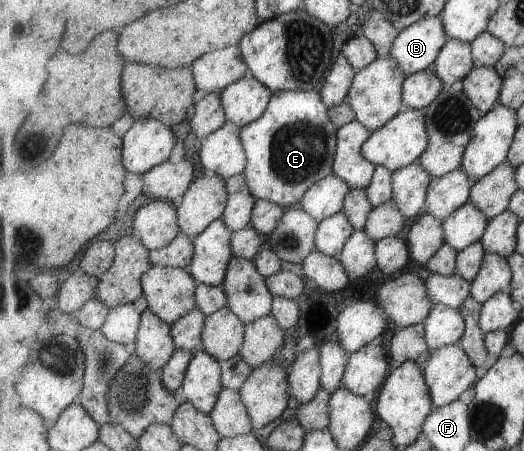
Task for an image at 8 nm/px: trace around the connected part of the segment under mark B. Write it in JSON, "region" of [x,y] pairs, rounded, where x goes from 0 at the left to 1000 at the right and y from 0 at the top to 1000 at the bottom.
{"region":[[[840,35],[807,38],[758,78],[746,124],[754,126],[777,169],[830,142],[842,109],[859,91]]]}

